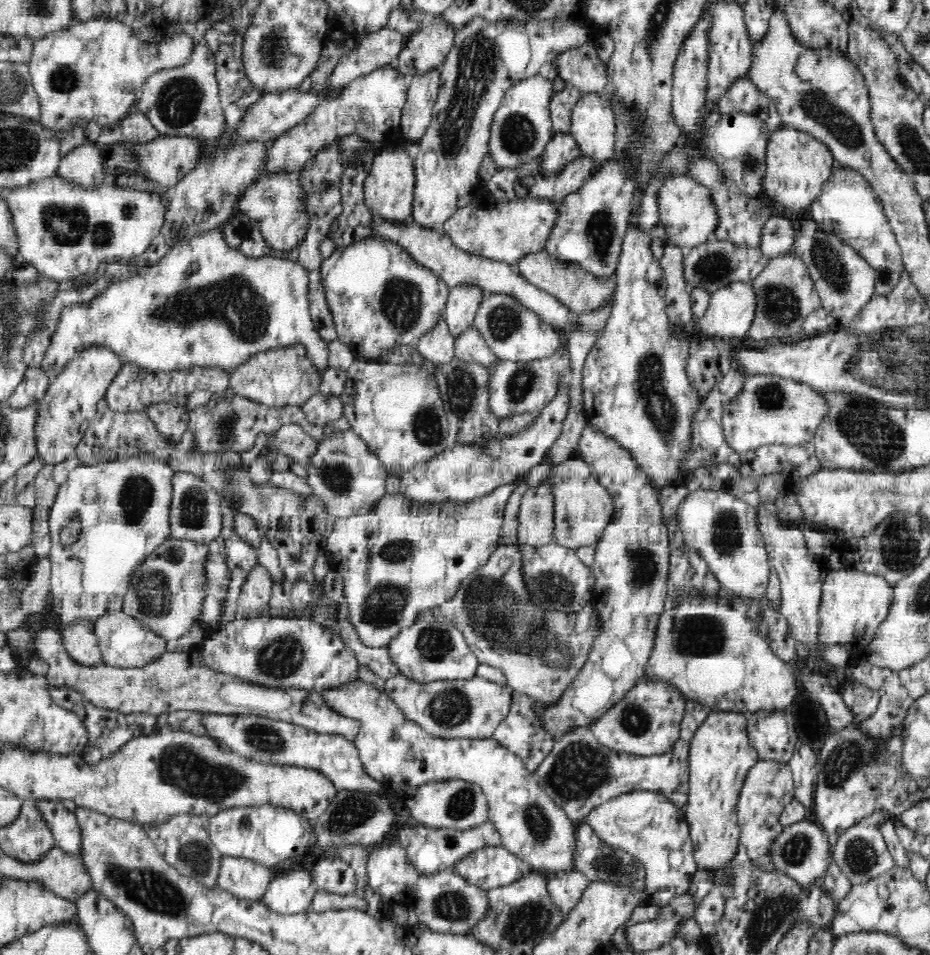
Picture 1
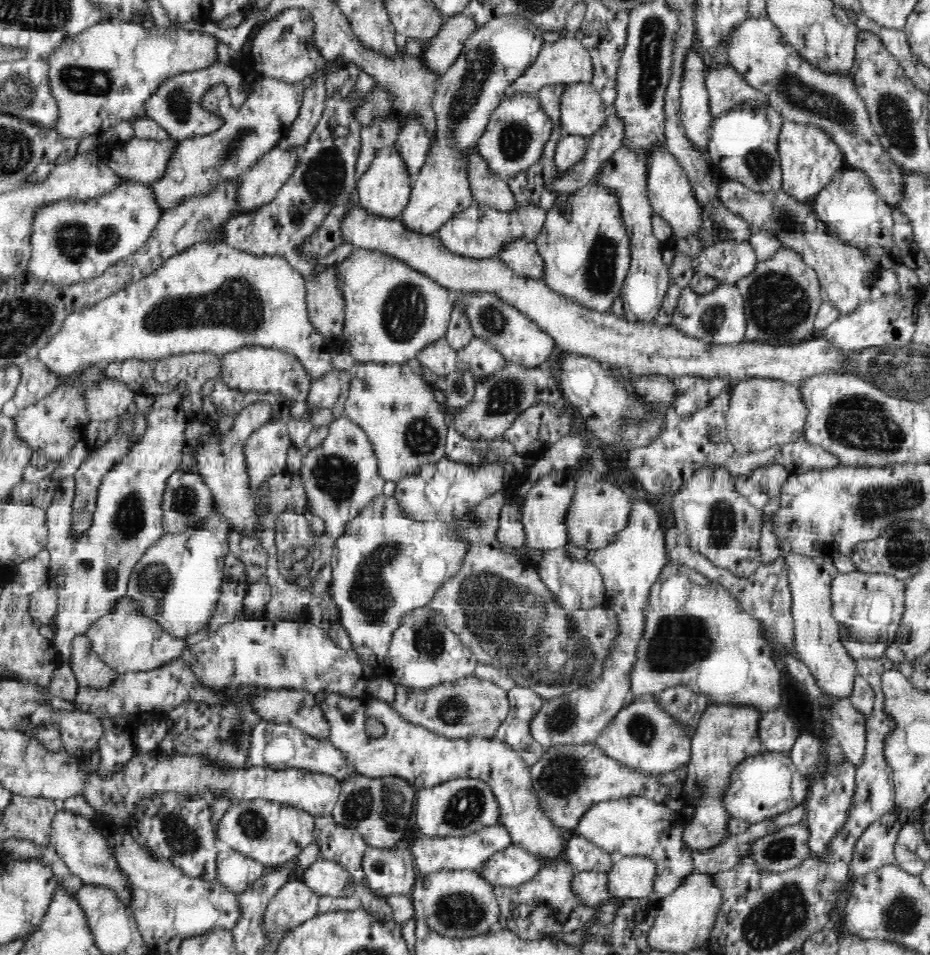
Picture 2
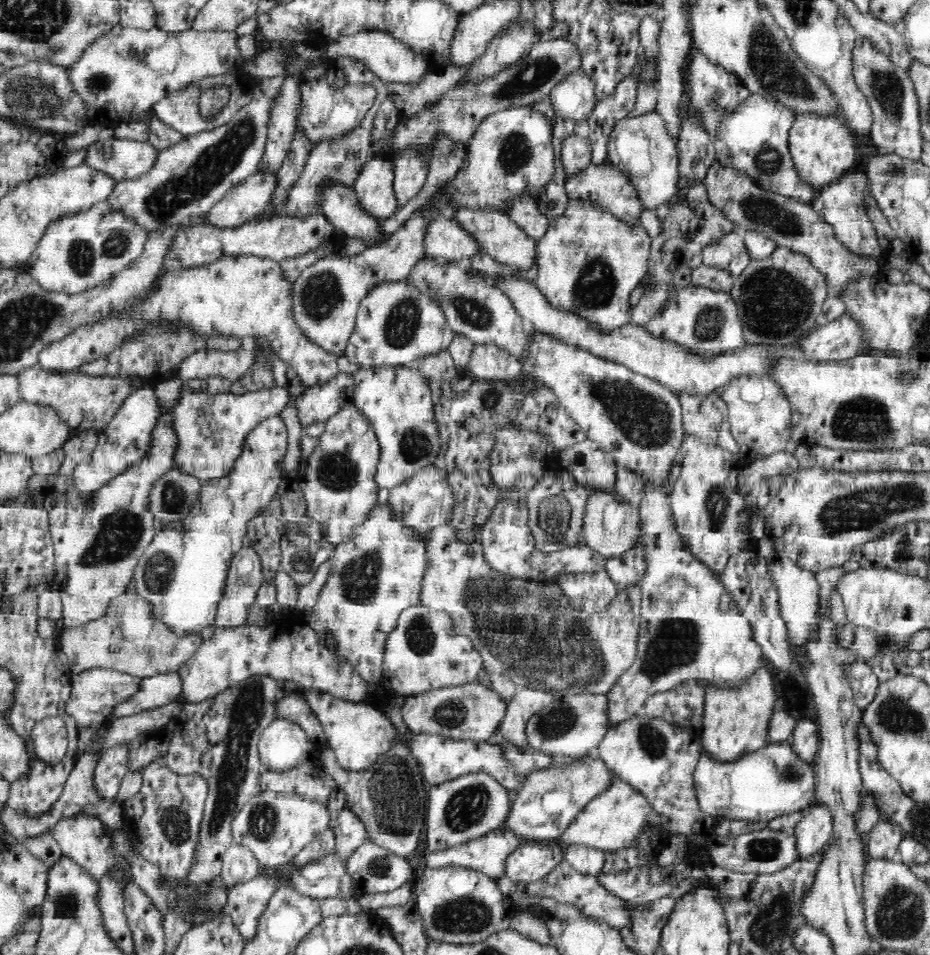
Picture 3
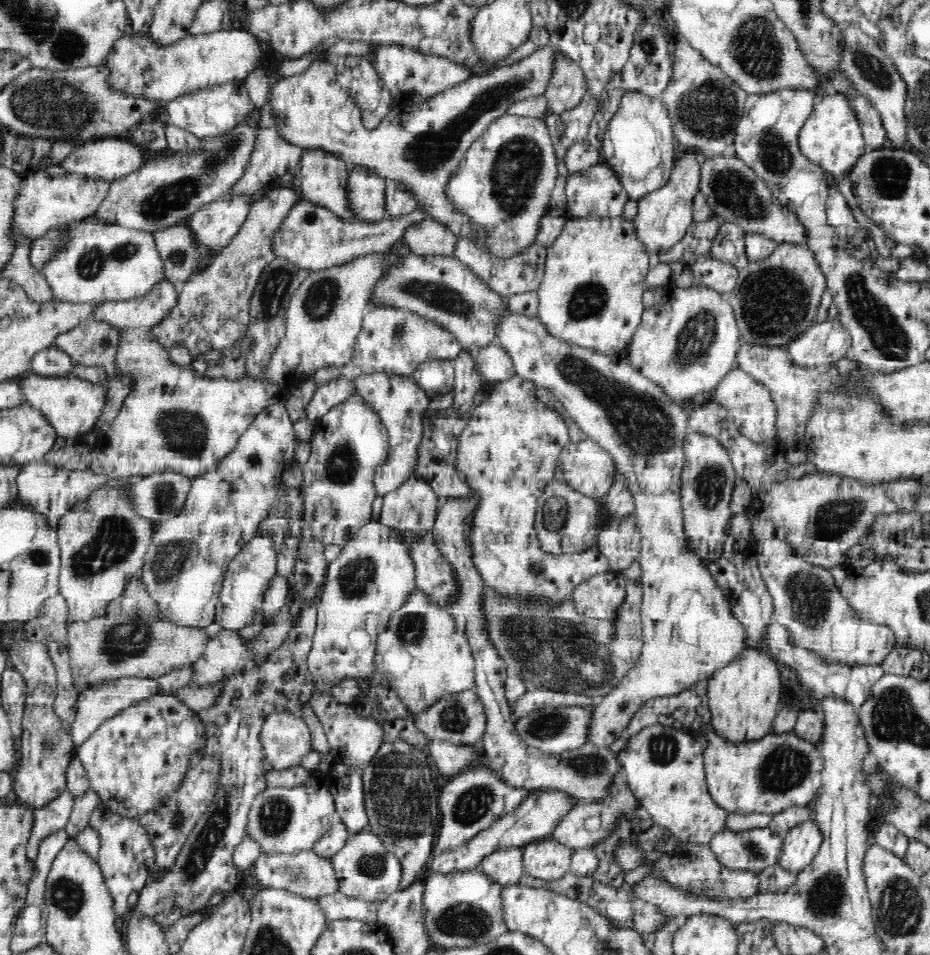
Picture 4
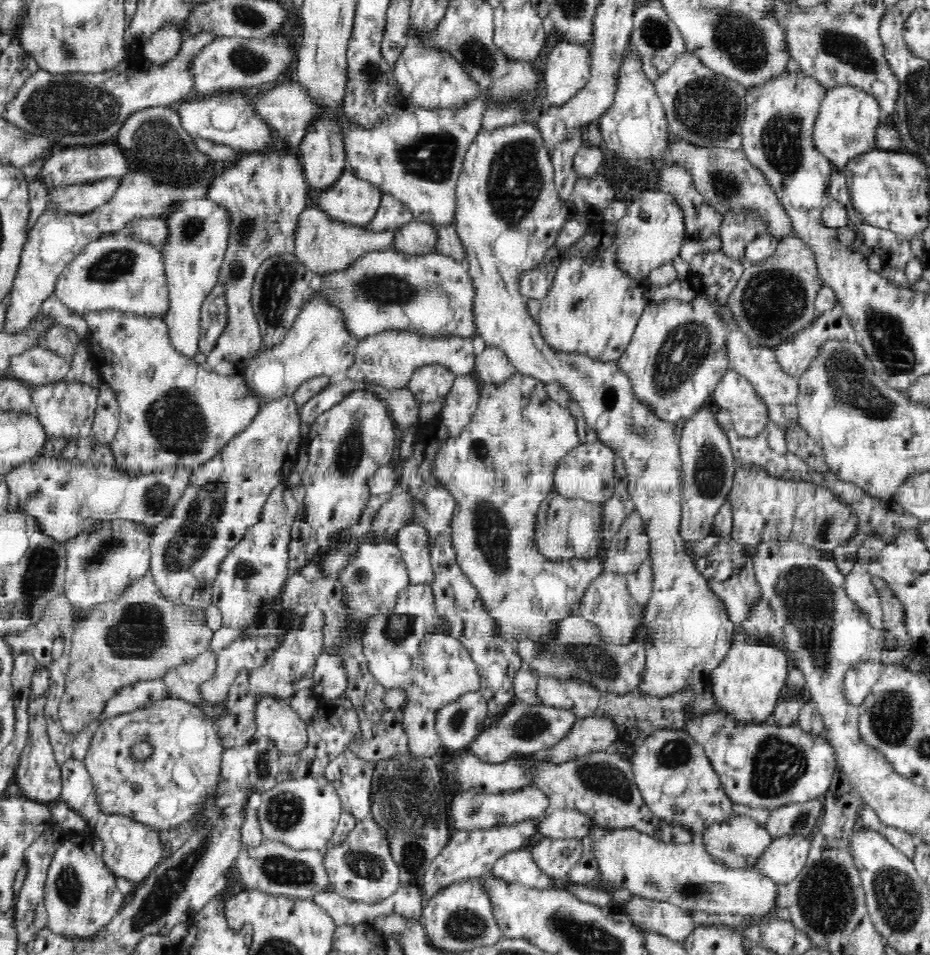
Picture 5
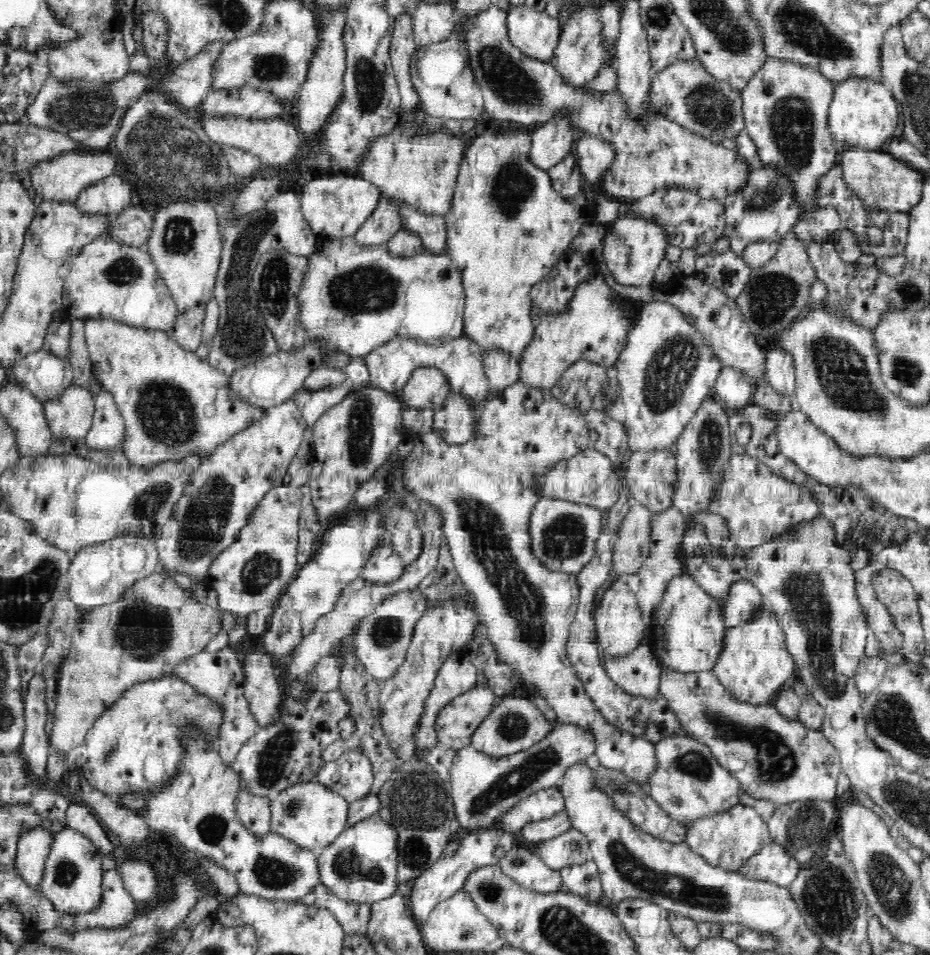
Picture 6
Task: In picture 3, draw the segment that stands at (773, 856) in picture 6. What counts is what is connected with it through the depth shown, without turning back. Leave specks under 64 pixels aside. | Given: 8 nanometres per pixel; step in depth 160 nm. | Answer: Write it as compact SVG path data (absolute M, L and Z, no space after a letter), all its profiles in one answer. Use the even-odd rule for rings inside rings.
M813 804L802 810L801 821L791 830L799 859L820 853L831 838L832 817L825 806Z

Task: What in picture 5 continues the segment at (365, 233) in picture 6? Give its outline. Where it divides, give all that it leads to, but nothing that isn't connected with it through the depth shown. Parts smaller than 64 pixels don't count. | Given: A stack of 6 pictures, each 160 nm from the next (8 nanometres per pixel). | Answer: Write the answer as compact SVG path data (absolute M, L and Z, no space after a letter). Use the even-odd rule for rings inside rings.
M390 194L381 196L381 203L372 218L372 222L364 226L366 233L394 232L414 220L411 210L403 202L396 200Z

